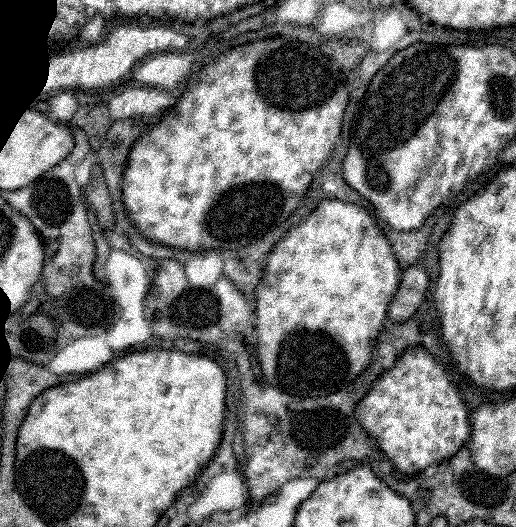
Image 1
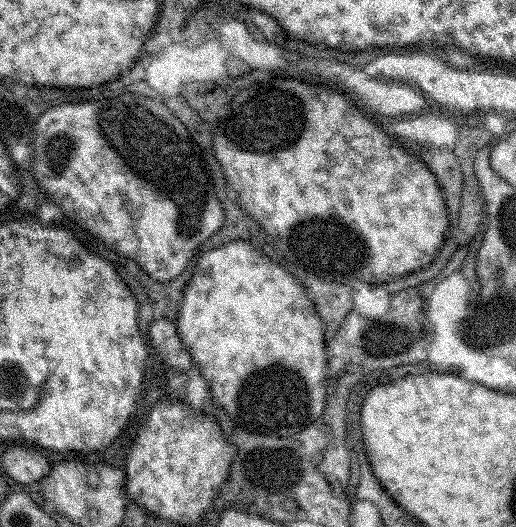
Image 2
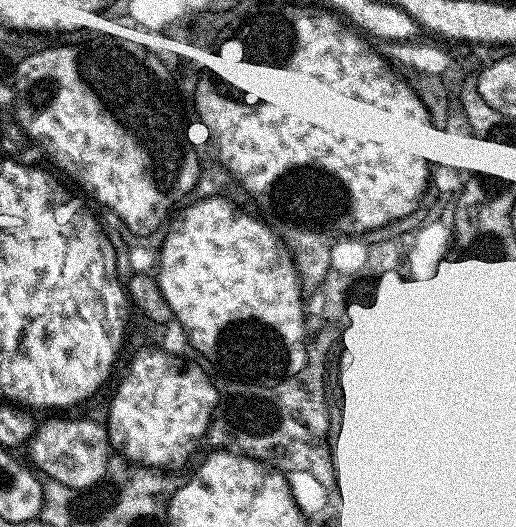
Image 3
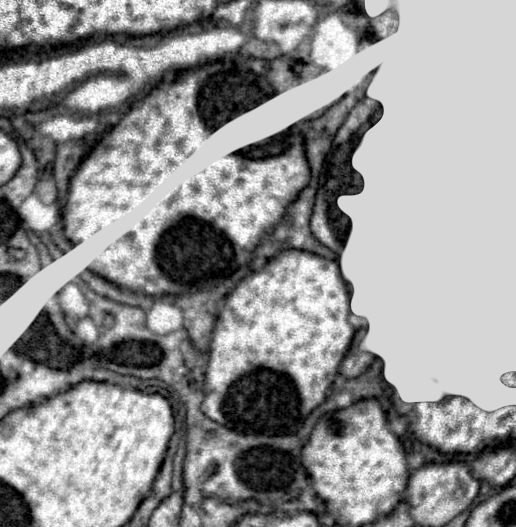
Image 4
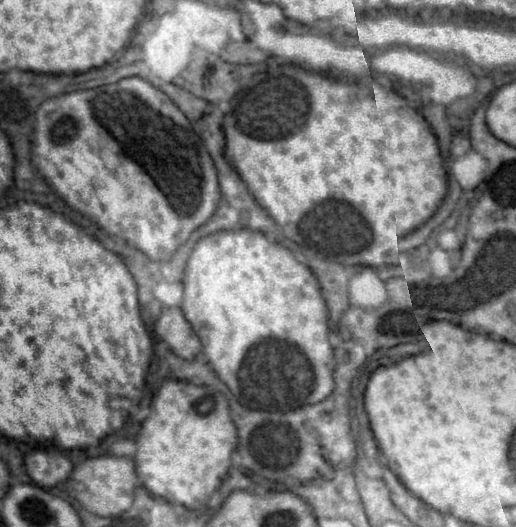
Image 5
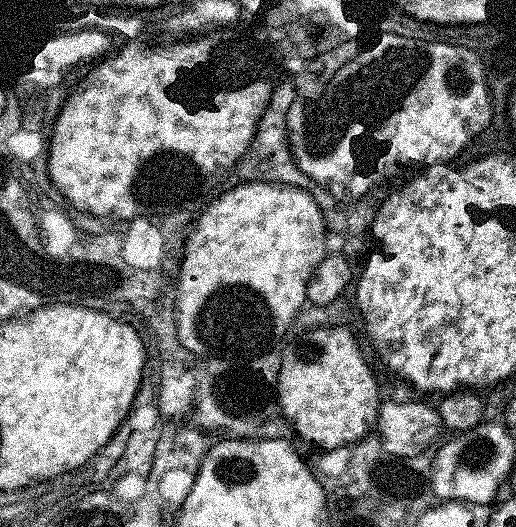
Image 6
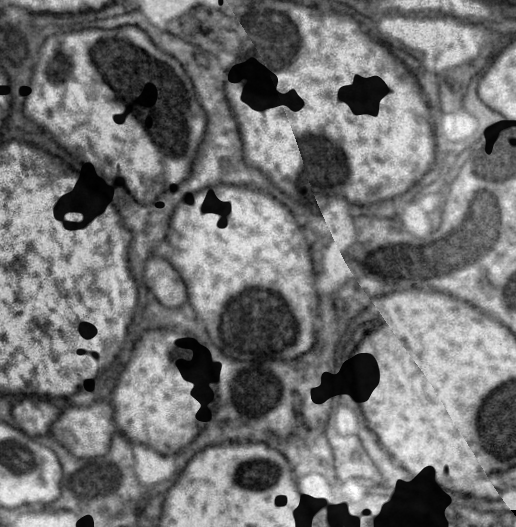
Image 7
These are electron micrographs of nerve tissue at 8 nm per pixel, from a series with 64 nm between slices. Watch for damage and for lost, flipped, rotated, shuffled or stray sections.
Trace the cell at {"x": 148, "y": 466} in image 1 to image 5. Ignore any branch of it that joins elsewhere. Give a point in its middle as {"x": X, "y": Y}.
{"x": 454, "y": 426}

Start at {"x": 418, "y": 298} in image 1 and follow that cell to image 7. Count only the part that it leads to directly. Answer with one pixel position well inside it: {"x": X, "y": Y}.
{"x": 160, "y": 276}

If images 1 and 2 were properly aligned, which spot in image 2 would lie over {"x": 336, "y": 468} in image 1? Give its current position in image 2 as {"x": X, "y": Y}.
{"x": 259, "y": 512}

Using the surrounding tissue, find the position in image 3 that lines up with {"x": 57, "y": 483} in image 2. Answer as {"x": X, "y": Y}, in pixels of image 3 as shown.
{"x": 36, "y": 441}

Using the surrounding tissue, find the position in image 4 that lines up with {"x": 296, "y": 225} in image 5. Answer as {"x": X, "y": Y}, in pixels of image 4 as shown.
{"x": 232, "y": 248}

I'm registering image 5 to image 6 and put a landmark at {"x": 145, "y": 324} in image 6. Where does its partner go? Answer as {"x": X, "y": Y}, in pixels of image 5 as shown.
{"x": 365, "y": 369}

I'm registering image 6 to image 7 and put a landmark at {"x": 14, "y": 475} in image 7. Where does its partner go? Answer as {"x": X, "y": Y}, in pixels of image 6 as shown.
{"x": 475, "y": 473}

